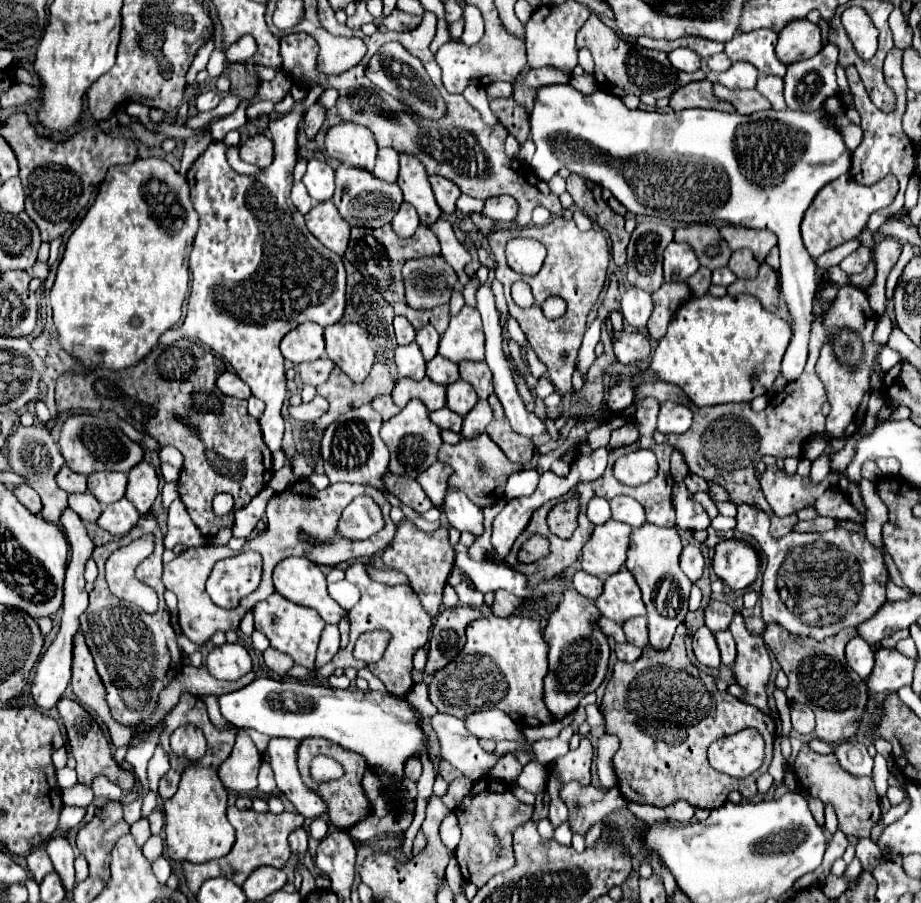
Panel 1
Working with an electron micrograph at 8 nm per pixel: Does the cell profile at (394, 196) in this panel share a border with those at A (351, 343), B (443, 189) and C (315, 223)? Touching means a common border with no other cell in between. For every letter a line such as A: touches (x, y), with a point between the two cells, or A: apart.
A: apart
B: apart
C: touches (339, 213)

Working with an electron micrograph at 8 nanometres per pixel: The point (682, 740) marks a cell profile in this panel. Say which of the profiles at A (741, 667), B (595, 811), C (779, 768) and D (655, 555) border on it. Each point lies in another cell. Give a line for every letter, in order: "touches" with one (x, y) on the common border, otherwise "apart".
A: touches (754, 705)
B: touches (622, 795)
C: touches (772, 756)
D: touches (670, 641)

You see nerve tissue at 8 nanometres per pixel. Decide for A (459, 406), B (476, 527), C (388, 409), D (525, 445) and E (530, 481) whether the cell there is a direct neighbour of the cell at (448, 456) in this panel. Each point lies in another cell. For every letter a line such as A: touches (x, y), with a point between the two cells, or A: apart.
A: apart
B: touches (467, 497)
C: apart
D: touches (503, 451)
E: touches (507, 480)

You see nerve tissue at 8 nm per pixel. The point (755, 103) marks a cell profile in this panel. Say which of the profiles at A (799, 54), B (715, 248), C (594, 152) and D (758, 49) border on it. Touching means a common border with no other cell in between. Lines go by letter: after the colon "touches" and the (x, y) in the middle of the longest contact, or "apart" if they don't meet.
A: apart
B: apart
C: touches (752, 113)
D: apart

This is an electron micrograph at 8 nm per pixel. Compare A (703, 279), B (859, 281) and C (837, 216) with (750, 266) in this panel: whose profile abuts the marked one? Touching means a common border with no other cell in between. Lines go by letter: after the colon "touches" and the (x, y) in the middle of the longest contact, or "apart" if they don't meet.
A: apart
B: apart
C: apart

